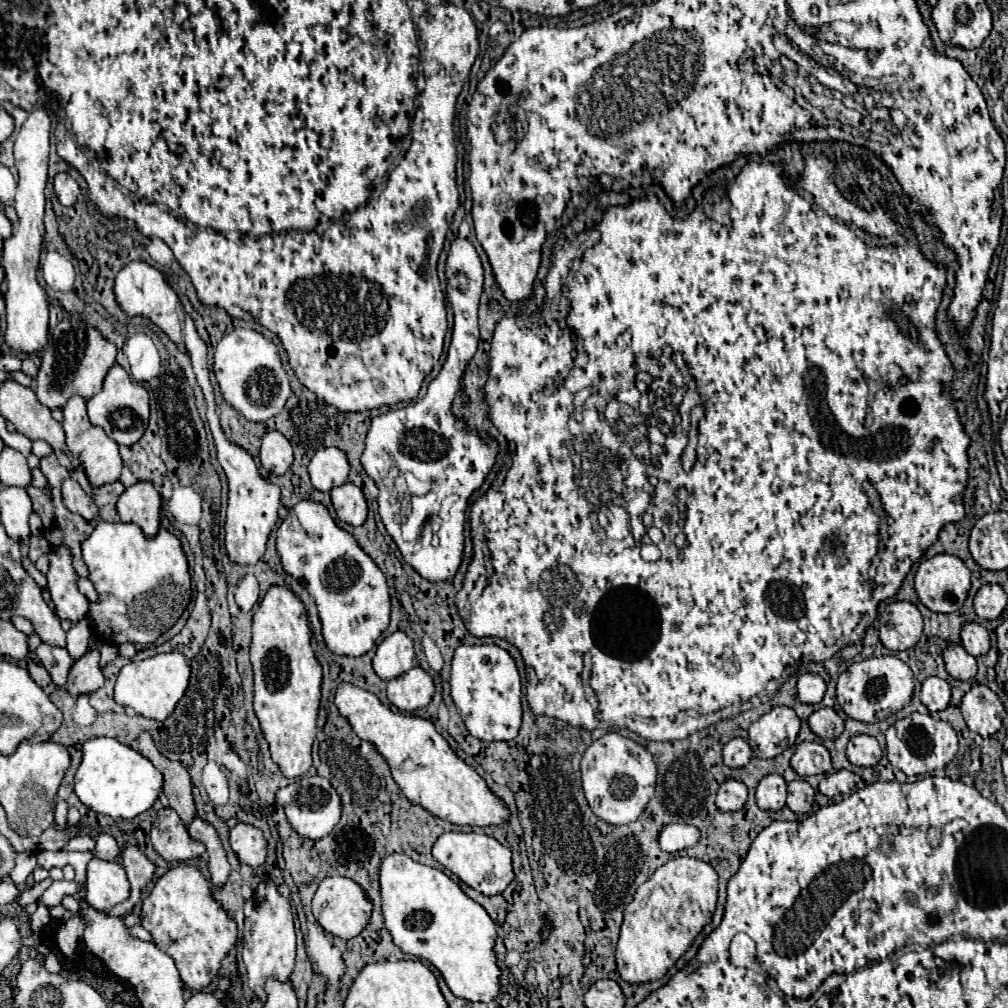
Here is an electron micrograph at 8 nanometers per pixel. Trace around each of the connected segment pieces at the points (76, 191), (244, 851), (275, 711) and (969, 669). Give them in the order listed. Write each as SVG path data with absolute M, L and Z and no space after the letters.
M57 174L53 180L53 186L55 186L55 194L63 206L73 206L77 202L77 196L81 194L77 180L71 178L69 174Z
M239 822L235 828L231 828L229 842L231 842L231 848L237 852L241 864L249 864L253 868L265 864L267 840L259 828Z
M269 586L253 614L251 664L255 674L255 714L259 718L271 756L287 778L299 778L311 768L311 746L317 736L323 668L311 648L307 608L287 586Z
M949 644L943 650L943 660L949 676L957 680L971 680L977 674L977 664L971 654L965 652L961 644Z

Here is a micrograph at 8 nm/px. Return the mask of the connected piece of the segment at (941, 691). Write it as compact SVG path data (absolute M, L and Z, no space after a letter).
M929 676L921 686L921 702L929 708L929 712L941 712L947 708L951 700L951 686L947 680L937 676Z

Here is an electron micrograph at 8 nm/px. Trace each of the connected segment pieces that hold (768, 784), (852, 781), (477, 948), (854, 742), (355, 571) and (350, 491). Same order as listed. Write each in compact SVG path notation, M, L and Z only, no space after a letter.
M767 774L761 778L755 792L759 808L779 810L785 806L785 798L787 798L787 782L781 774Z
M837 770L829 776L825 776L819 782L819 792L825 794L827 798L837 798L837 796L847 796L859 782L861 778L855 772L849 770Z
M405 854L387 856L381 862L379 870L379 884L381 884L381 898L383 898L383 916L385 926L393 936L393 942L407 954L419 956L429 960L445 978L447 986L455 996L461 996L469 1002L491 1002L501 994L501 966L495 952L497 942L497 924L491 916L471 900L459 884L455 884L445 872L429 868L411 860Z
M855 734L847 744L847 758L855 766L875 766L881 760L881 746L869 734Z
M301 500L291 508L289 516L283 520L283 524L277 530L277 552L281 556L281 564L285 572L301 580L307 586L309 594L315 598L327 648L331 652L345 654L345 656L367 654L375 646L375 640L381 636L381 632L387 630L389 612L391 612L387 578L373 562L373 558L361 550L357 540L347 530L335 524L329 510L321 502L313 502L313 500Z
M345 482L337 488L331 490L331 500L335 506L337 516L351 524L351 526L359 526L365 522L367 518L367 502L363 496L363 490L359 486L355 486L353 482Z

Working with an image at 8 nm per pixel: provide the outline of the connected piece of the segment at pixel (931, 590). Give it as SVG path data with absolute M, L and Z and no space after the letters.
M935 554L933 558L923 560L915 574L917 596L919 596L921 604L925 604L931 612L941 612L941 614L957 612L963 606L969 588L971 588L971 572L961 562L961 558L957 558L953 554Z

